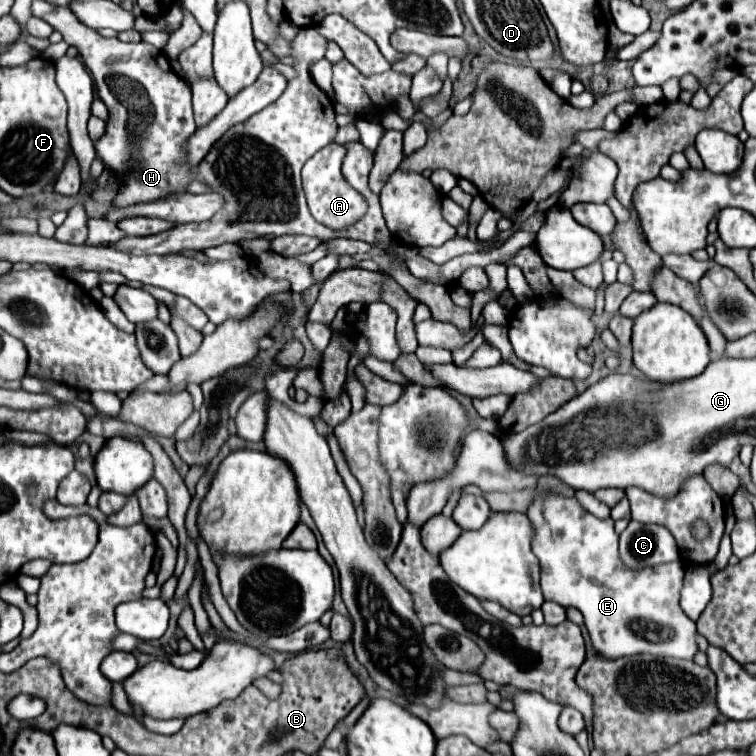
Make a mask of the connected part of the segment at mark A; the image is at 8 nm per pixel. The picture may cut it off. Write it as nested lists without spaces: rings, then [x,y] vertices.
[[[338,144],[326,146],[320,152],[316,152],[302,168],[302,184],[304,184],[304,192],[306,192],[306,200],[308,200],[308,208],[312,212],[312,216],[332,228],[332,230],[342,230],[342,228],[350,228],[352,224],[356,224],[364,214],[366,214],[366,200],[362,194],[358,194],[345,180],[340,172],[342,166],[342,158],[344,158],[344,148]]]

